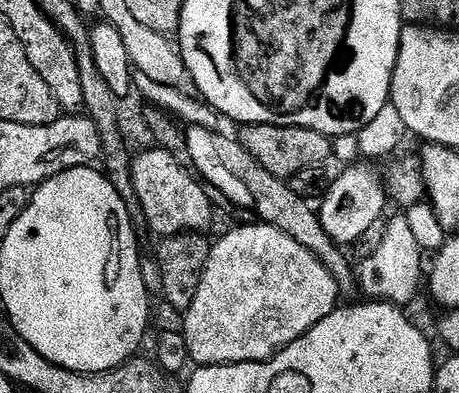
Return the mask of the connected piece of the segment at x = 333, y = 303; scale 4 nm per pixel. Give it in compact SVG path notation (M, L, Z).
M263 223L241 224L213 244L198 295L183 314L182 332L189 358L197 366L268 361L310 331L338 307L342 294L326 267L302 243Z

